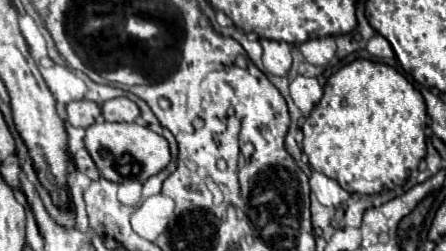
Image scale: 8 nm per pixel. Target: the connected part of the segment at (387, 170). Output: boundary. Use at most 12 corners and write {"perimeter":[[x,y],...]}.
{"perimeter":[[356,59],[306,117],[310,167],[348,193],[402,185],[426,103]]}

